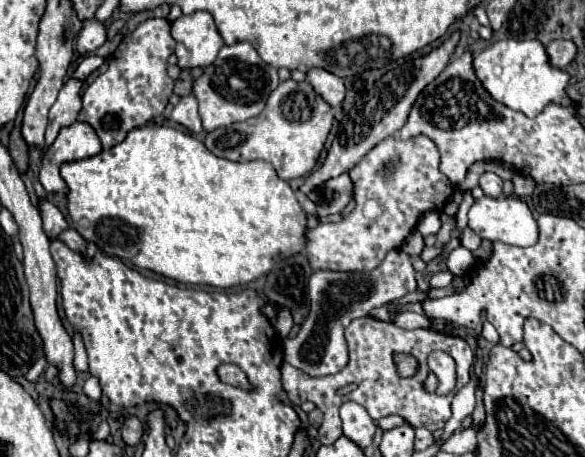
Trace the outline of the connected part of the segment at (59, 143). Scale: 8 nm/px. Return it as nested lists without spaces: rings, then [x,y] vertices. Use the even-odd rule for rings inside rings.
[[[75,123],[71,127],[61,129],[59,137],[55,143],[49,147],[43,163],[41,163],[41,175],[39,181],[43,187],[51,193],[65,193],[67,195],[67,185],[59,175],[59,167],[63,163],[87,159],[101,153],[101,141],[97,133],[85,123]]]

